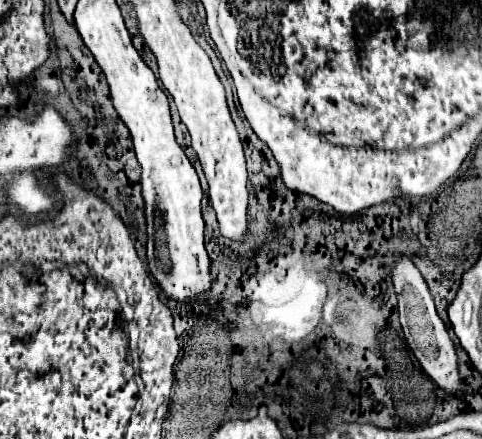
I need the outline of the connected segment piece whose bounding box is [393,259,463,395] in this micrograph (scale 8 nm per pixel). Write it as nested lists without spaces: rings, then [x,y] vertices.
[[[401,259],[393,265],[393,285],[395,285],[397,299],[399,299],[401,327],[403,327],[407,345],[411,347],[415,359],[421,363],[423,371],[439,385],[441,391],[445,391],[447,395],[459,393],[463,381],[461,381],[459,367],[457,367],[455,343],[451,341],[445,323],[437,315],[437,309],[435,309],[435,303],[427,289],[425,279],[421,277],[421,273],[415,269],[415,265],[409,259]]]

